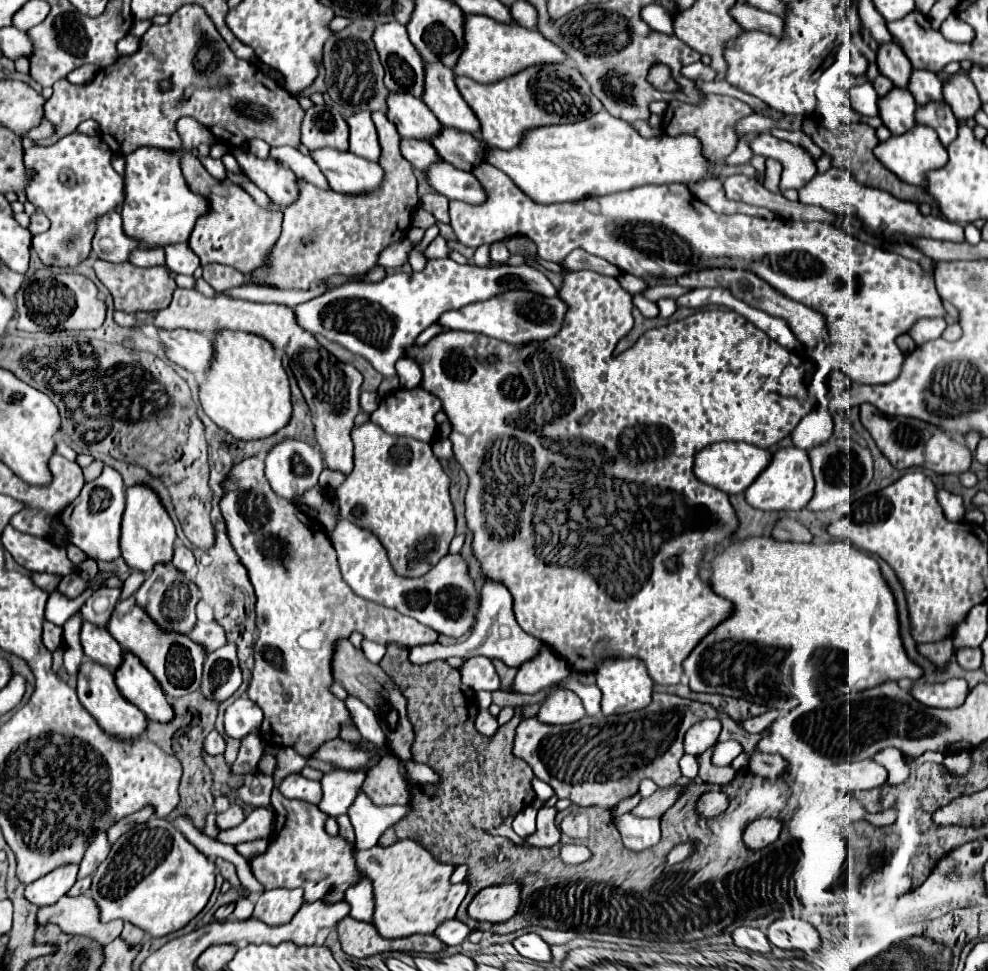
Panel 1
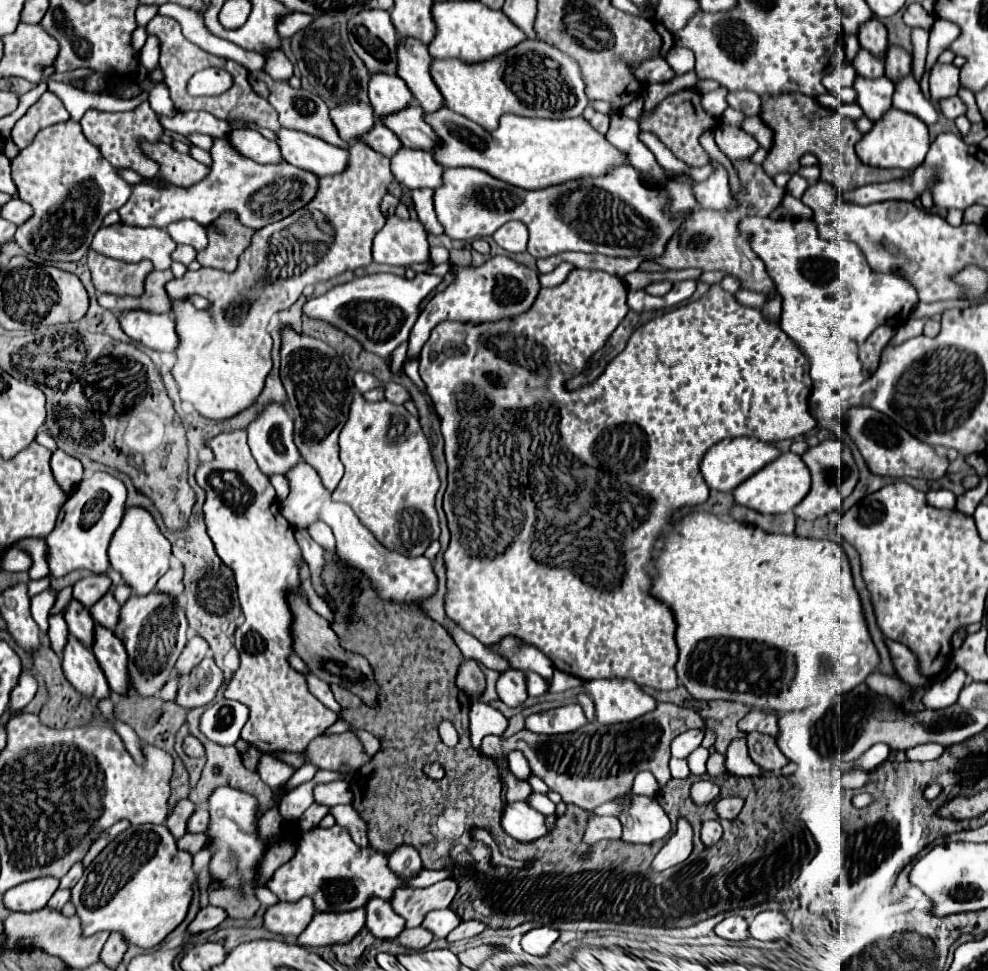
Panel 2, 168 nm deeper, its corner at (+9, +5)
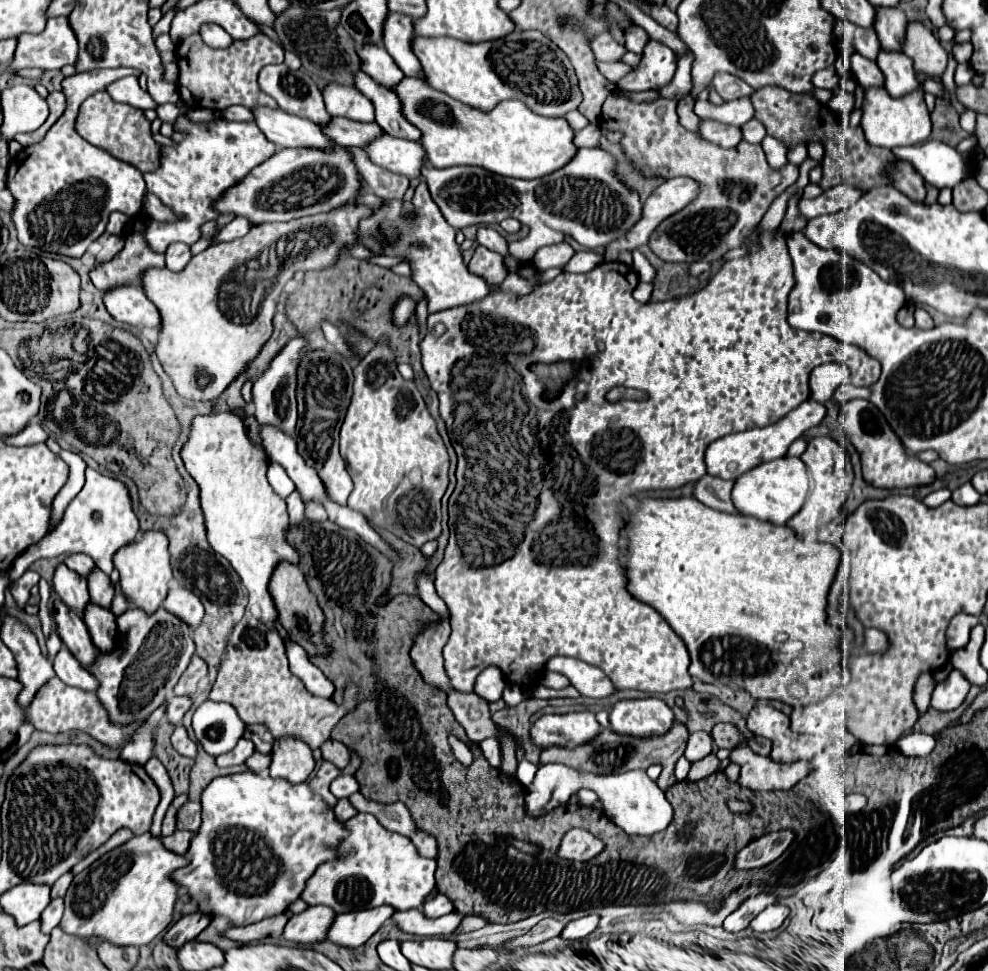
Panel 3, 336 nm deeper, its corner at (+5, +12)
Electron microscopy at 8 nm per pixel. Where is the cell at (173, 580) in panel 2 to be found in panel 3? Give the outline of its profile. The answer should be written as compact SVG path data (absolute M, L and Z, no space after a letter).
M171 588L163 602L163 608L185 622L191 630L197 630L205 616L205 608L199 598L193 592L185 592L183 588Z

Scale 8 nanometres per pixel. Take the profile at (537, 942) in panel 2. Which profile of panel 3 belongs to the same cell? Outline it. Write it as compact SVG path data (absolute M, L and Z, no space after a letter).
M591 914L591 916L583 916L579 920L573 920L567 924L567 930L563 930L563 938L585 938L591 932L595 932L599 926L599 916Z

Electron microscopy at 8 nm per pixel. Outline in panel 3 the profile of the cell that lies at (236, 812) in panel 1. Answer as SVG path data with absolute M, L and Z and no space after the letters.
M185 802L177 810L177 830L195 832L201 826L201 804L199 802Z

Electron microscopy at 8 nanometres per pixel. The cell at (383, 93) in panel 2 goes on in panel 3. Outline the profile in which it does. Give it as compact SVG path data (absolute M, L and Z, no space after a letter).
M363 44L361 48L357 48L357 54L361 58L361 70L371 78L375 78L375 82L383 84L385 88L391 88L395 86L395 82L403 80L403 72L393 62L385 46Z

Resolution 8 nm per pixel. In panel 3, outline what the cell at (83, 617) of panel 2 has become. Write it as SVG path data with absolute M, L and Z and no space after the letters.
M59 564L55 568L53 590L77 614L81 614L81 610L85 610L85 606L89 602L87 580L83 576L75 574L73 570L69 570L65 564Z

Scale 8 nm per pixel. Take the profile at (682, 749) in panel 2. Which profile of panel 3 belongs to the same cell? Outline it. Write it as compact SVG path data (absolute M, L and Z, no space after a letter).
M699 732L699 734L691 734L689 736L689 742L687 742L687 748L685 748L685 758L689 762L697 762L701 758L705 758L707 754L713 752L713 740L707 732Z

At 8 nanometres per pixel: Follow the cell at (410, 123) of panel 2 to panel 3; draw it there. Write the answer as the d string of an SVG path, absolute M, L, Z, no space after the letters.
M361 70L355 72L355 88L359 88L373 102L375 112L377 112L375 122L383 128L383 132L397 136L397 138L419 142L419 138L421 138L419 130L415 130L415 126L411 126L403 118L403 114L399 110L399 98L395 98L395 94L391 94L391 90L377 84L371 76L367 76Z

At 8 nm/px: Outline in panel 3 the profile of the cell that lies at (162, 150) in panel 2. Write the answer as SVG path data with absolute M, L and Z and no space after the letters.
M105 90L91 94L79 108L75 130L93 146L109 152L121 162L135 166L141 172L151 172L159 166L159 144L151 138L151 122L143 116L143 110L129 104L115 102Z

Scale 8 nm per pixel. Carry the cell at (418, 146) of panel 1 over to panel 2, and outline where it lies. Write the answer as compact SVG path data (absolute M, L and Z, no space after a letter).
M379 123L367 135L363 135L361 139L365 139L375 151L383 153L385 157L393 157L403 147L399 137L391 129L387 129L385 125L379 125Z

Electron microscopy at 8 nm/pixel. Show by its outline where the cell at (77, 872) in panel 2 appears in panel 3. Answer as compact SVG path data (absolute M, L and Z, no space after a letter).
M67 872L65 876L61 876L61 878L59 878L59 880L53 884L53 888L51 888L51 898L59 898L59 896L65 896L65 892L67 892L67 888L69 888L71 880L73 880L71 872Z

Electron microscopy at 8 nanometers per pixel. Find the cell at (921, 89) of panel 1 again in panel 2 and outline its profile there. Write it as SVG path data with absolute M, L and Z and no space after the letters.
M891 45L891 53L887 53L887 61L885 61L885 75L887 79L891 79L893 83L911 75L913 73L913 57L911 53L907 53L901 47Z

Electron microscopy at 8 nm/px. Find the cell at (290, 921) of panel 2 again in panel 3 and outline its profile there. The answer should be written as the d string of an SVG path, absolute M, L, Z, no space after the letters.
M309 906L305 912L293 916L283 932L283 938L287 942L305 946L323 942L327 938L327 932L335 920L335 912L327 906Z

